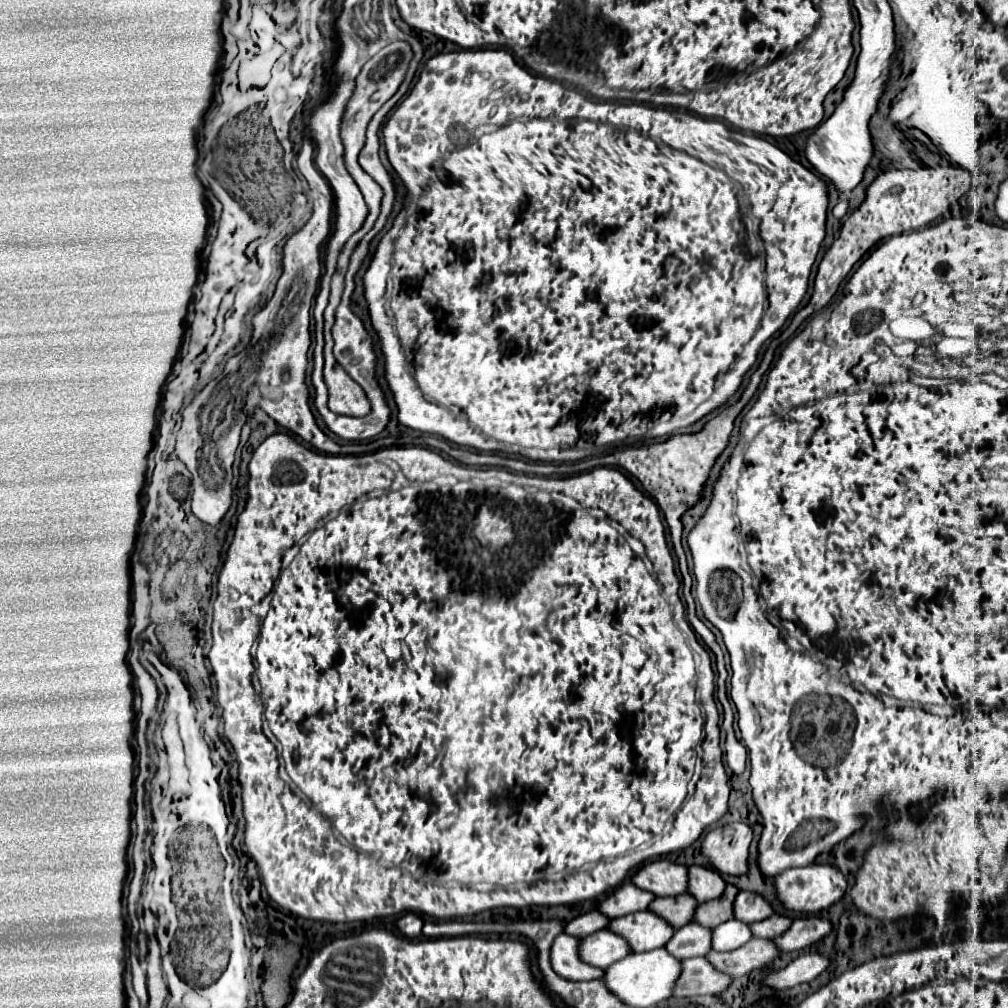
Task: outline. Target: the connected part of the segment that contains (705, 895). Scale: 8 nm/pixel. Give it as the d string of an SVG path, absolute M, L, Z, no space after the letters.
M691 865L689 867L689 893L697 899L697 903L705 903L713 897L719 897L725 889L723 877L709 867Z

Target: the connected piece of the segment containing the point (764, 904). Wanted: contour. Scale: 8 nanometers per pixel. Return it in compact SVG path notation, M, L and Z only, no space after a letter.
M739 891L733 903L733 915L739 921L745 923L755 923L755 921L763 921L765 917L773 915L773 907L769 901L765 901L759 893L753 891Z

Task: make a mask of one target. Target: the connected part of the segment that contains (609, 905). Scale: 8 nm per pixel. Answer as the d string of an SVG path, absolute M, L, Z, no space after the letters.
M623 883L599 905L599 911L615 919L615 917L623 917L635 911L645 911L653 899L655 899L653 893L643 891L635 887L633 883Z

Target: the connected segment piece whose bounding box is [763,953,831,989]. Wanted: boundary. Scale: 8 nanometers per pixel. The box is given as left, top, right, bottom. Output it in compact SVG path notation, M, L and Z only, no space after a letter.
M819 953L801 955L795 961L791 961L785 969L771 973L763 983L773 989L789 989L799 983L817 979L829 967L829 963L831 959L827 955L819 955Z

